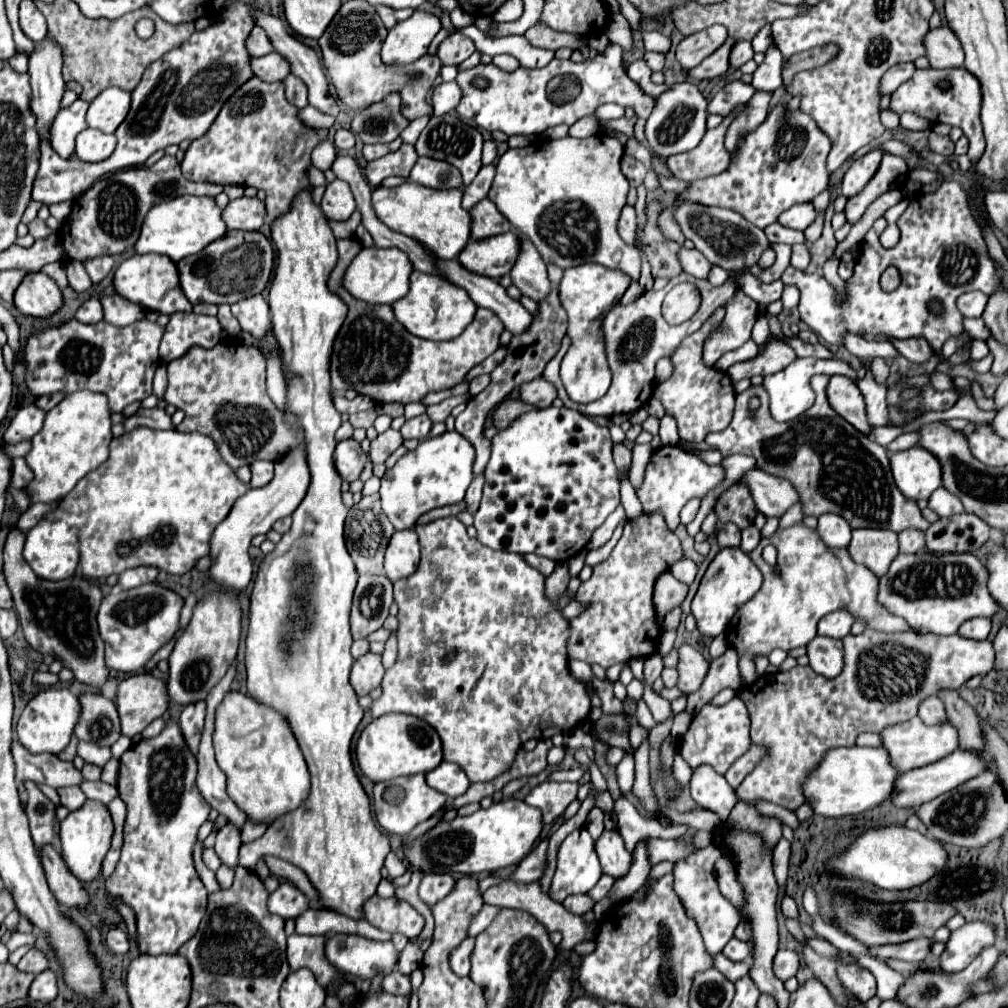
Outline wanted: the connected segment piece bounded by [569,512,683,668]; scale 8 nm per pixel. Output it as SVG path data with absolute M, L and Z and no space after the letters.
M643 512L627 520L623 536L611 550L609 558L593 566L593 576L579 586L579 592L583 592L583 604L587 608L579 616L571 618L571 640L569 640L571 658L585 660L587 664L599 664L603 668L609 668L619 662L629 662L631 658L649 658L657 650L661 638L659 634L661 628L657 624L657 612L653 606L653 586L657 578L681 558L683 558L681 542L667 528L665 518L659 512L653 514Z

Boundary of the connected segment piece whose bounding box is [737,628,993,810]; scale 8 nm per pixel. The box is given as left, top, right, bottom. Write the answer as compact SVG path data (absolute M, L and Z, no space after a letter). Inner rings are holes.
M865 630L863 634L847 634L843 638L843 646L845 646L845 668L839 676L835 678L825 678L825 676L819 676L811 670L811 666L795 666L791 668L791 672L775 672L775 674L765 674L765 676L759 676L751 686L745 686L737 692L737 696L745 702L747 706L747 712L749 712L749 718L751 718L751 744L759 744L767 750L767 754L761 758L761 762L757 762L757 766L753 768L753 772L743 780L743 784L737 788L737 794L739 798L743 798L745 802L749 804L755 804L757 800L767 800L767 802L773 802L773 804L779 804L779 806L785 806L789 810L795 810L797 806L805 804L805 796L801 794L801 778L805 778L805 774L809 774L809 770L813 770L813 766L821 760L821 754L825 754L825 750L829 750L831 746L853 746L855 744L855 738L861 734L861 732L881 732L885 726L891 726L893 722L905 722L905 720L911 720L913 716L917 716L917 710L919 710L919 704L929 698L929 696L937 696L941 690L959 690L969 678L977 676L977 674L987 674L991 668L993 668L993 644L989 640L969 640L969 638L963 638L959 634L953 634L953 636L933 636L933 634L915 634L915 632L879 632L879 630Z

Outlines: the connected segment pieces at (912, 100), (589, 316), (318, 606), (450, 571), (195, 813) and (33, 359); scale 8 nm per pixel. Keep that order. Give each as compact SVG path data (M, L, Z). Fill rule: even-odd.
M965 68L961 70L915 70L915 74L903 82L891 98L891 110L895 110L897 114L903 112L915 112L931 122L943 122L949 126L957 126L963 130L963 134L969 138L971 146L969 146L969 158L975 164L985 150L985 136L983 136L983 128L981 128L981 90L979 90L979 82L977 78L973 78L973 74L969 74ZM947 80L951 86L947 90L939 88L939 82Z
M581 264L575 268L567 268L561 278L561 284L559 284L561 304L569 314L567 336L573 340L561 364L561 380L573 402L593 402L601 398L611 384L611 370L607 366L601 322L603 322L603 316L615 304L619 304L629 284L631 282L629 278L625 278L625 274L617 270L609 270L601 264Z
M301 190L297 194L297 198L291 202L291 208L287 214L281 214L273 224L271 224L271 240L277 248L277 262L275 262L275 278L271 282L271 288L269 288L269 308L271 308L271 318L273 318L273 332L275 332L275 338L281 346L281 352L283 352L283 360L285 360L285 366L289 372L295 374L295 378L289 382L289 388L287 388L287 422L289 424L295 424L299 422L305 430L305 448L307 448L307 462L309 462L309 470L311 470L311 484L309 484L309 490L307 490L307 496L303 498L303 502L299 504L299 508L293 512L293 524L289 528L287 534L283 534L281 542L275 546L275 550L271 554L267 554L259 566L259 572L257 572L257 578L255 578L255 586L253 586L253 594L251 594L251 610L249 610L249 634L247 634L247 652L245 652L245 664L247 664L247 690L249 690L249 696L269 708L273 708L275 712L279 712L281 716L285 716L289 720L289 726L293 730L293 736L297 738L297 744L305 756L305 762L309 766L309 772L311 772L311 798L305 800L303 806L299 806L297 810L289 812L285 818L277 820L273 826L267 828L267 832L255 840L255 842L249 842L249 844L243 844L241 850L239 850L239 864L245 866L247 870L255 870L259 858L263 854L273 854L285 862L291 862L293 866L301 868L309 882L313 884L313 888L317 890L317 904L315 908L327 908L327 910L333 910L337 914L343 914L343 916L349 916L353 920L363 920L363 904L377 892L377 886L381 882L381 868L383 868L383 862L389 854L389 840L387 836L375 826L373 818L371 818L371 806L369 806L369 796L365 794L355 770L353 770L353 762L351 762L351 738L363 718L363 710L361 706L357 704L357 696L355 696L355 690L351 688L349 684L349 670L351 670L351 664L353 664L353 656L349 652L351 648L351 630L349 630L349 612L351 612L351 600L353 600L353 590L357 586L357 570L355 570L355 564L345 548L345 538L343 538L343 522L347 518L347 506L343 506L343 500L341 500L341 476L337 474L335 470L335 464L333 464L333 450L335 450L335 432L337 428L341 426L341 416L339 412L335 410L333 406L333 388L331 388L331 382L329 382L329 354L331 354L331 346L333 346L333 338L337 336L337 330L341 328L341 322L345 320L345 310L347 306L341 304L341 298L337 298L335 294L331 294L327 290L327 276L329 276L329 270L333 270L333 266L337 264L337 246L335 246L335 236L329 228L329 222L325 218L325 214L321 212L321 208L313 202L313 196L311 196L311 190Z
M455 516L437 518L429 524L417 524L415 532L419 534L419 544L421 544L419 568L409 578L395 582L395 602L399 604L399 614L397 614L397 618L399 618L399 630L397 630L399 656L397 656L397 662L393 664L393 668L389 668L385 672L383 694L381 694L381 698L373 700L371 714L373 714L373 718L379 718L383 714L401 712L401 714L411 714L411 716L425 720L427 724L431 724L437 730L437 734L441 738L443 760L459 764L471 782L491 782L493 778L497 778L497 774L501 774L501 770L507 770L511 766L513 754L517 754L517 750L527 740L531 740L531 738L541 740L551 730L553 730L553 736L559 732L565 734L565 732L573 730L575 726L579 726L579 722L591 710L591 702L589 702L589 694L587 694L585 686L581 682L577 682L573 678L573 674L569 672L569 656L565 650L565 638L569 638L569 622L565 618L561 618L561 610L567 606L567 596L561 596L561 600L557 604L549 602L545 598L545 576L539 570L531 568L521 554L491 550L491 548L485 548L479 540L471 540L467 536L467 528Z
M173 720L167 722L159 736L137 742L119 758L117 790L127 806L125 844L119 862L105 884L113 898L121 898L135 910L135 916L139 918L139 950L143 954L175 954L181 944L193 938L207 908L207 890L193 866L193 846L201 824L209 818L211 806L199 794L195 776L197 758L189 750L179 724Z
M69 320L67 324L47 328L29 338L25 348L27 386L35 396L49 396L55 392L91 390L109 398L113 412L123 412L131 402L141 402L151 396L153 374L159 366L159 342L165 328L157 322L141 320L133 326L117 328L109 322L83 324Z

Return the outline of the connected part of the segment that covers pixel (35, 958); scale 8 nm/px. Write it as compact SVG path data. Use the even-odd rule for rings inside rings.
M31 948L31 950L21 958L21 962L17 964L17 968L19 968L21 972L39 974L39 972L43 972L43 970L49 968L49 960L47 960L45 952L41 952L41 950L37 950L37 948Z

